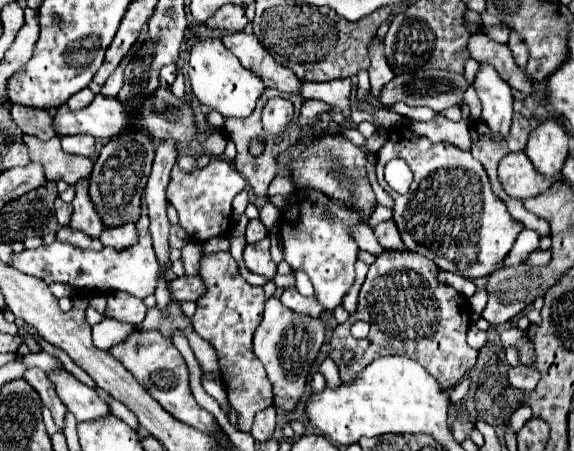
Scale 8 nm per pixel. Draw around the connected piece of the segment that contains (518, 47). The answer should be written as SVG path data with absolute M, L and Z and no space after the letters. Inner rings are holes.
M510 32L510 42L508 42L508 46L510 46L510 50L512 50L512 56L514 56L516 64L518 64L520 68L524 68L526 62L528 62L528 48L526 48L526 44L520 40L520 36L516 36L516 32Z

